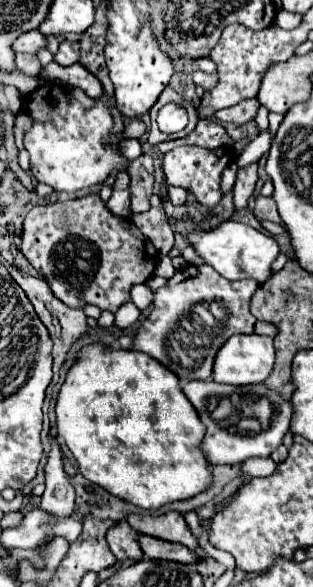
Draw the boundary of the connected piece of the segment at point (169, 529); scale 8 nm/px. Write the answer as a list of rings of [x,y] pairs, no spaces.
[[[167,512],[163,516],[139,516],[131,514],[127,522],[141,534],[165,540],[165,542],[177,542],[187,546],[189,550],[197,550],[197,538],[191,534],[189,526],[185,524],[183,516],[179,512]]]

